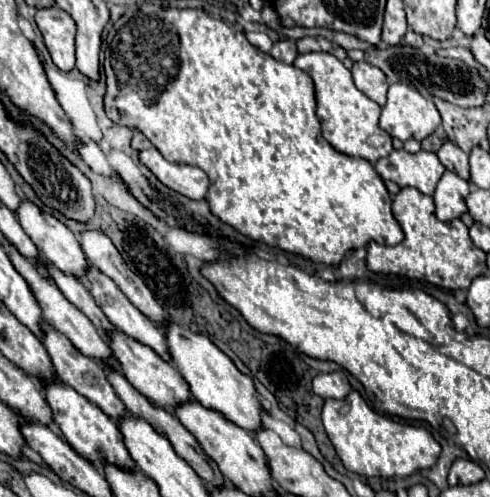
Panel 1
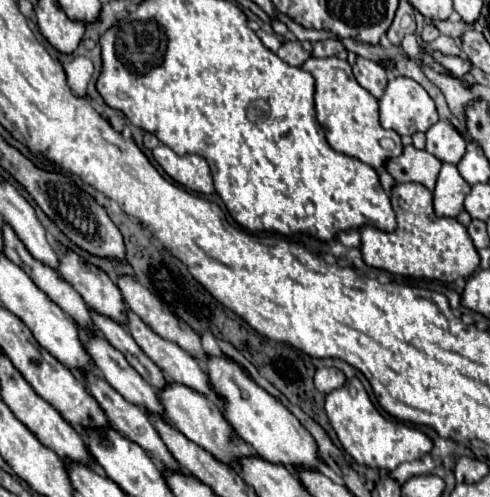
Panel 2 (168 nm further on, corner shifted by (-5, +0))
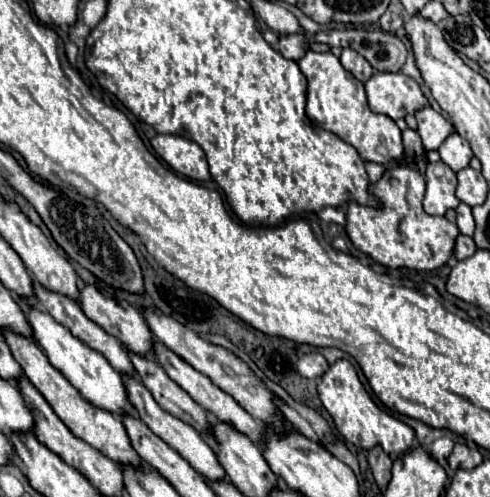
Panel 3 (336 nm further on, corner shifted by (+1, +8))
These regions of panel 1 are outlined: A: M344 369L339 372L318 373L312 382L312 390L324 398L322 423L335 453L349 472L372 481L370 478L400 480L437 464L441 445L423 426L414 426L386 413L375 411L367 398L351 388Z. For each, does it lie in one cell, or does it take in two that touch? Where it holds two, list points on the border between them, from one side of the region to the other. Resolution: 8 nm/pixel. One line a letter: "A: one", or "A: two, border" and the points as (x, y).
A: two, border (352, 389), (342, 399), (324, 399)

